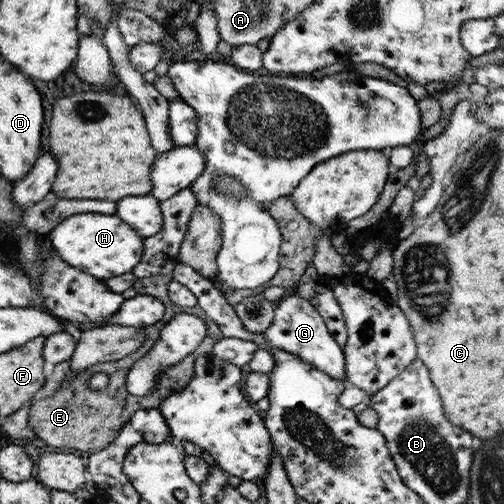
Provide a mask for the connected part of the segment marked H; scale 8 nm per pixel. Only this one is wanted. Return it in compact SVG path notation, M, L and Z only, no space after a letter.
M74 214L48 235L64 262L102 281L132 272L143 255L143 237L115 214Z

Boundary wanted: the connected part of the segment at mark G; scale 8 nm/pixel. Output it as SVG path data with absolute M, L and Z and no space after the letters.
M293 292L292 295L288 294L278 301L274 312L271 325L263 333L270 348L278 348L280 352L292 354L302 362L314 366L316 370L349 384L343 348L330 335L322 315L310 300Z

